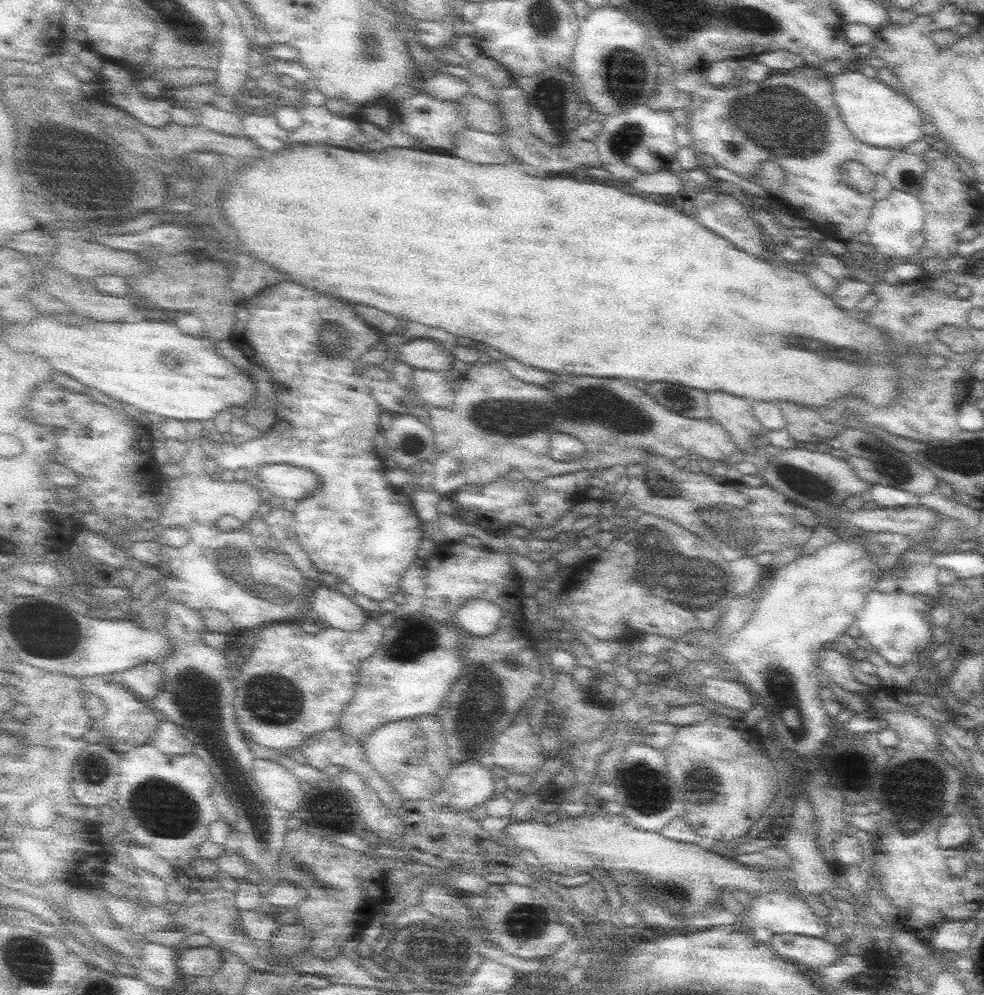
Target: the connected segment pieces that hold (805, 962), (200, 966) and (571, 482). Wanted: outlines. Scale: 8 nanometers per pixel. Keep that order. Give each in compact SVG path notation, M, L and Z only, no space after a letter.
M776 934L772 945L777 953L790 961L797 962L805 969L832 966L841 958L842 946L830 943L824 938L804 936L803 934Z
M214 945L203 946L202 948L188 948L184 952L179 952L177 957L177 965L180 968L180 972L184 972L182 976L186 976L186 979L189 979L188 976L194 977L211 977L216 974L221 968L223 963L223 954L220 949L214 948Z
M580 470L548 477L542 482L532 482L526 477L521 481L513 481L512 478L503 476L486 486L465 484L454 491L453 500L457 501L455 516L462 523L480 527L482 531L506 535L512 526L526 527L531 532L542 527L551 528L572 506L588 499L591 476L591 471Z

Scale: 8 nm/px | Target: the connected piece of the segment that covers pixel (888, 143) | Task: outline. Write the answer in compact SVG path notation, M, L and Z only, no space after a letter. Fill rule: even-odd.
M844 72L832 78L832 88L841 119L858 140L878 148L897 151L925 136L924 123L917 106L908 96L884 84L878 76L868 78L862 72Z

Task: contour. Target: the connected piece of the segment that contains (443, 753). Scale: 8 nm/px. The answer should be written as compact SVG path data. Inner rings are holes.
M435 714L420 715L413 718L424 731L427 740L425 752L427 761L440 777L442 782L451 771L451 760L448 752L447 738L440 719Z

